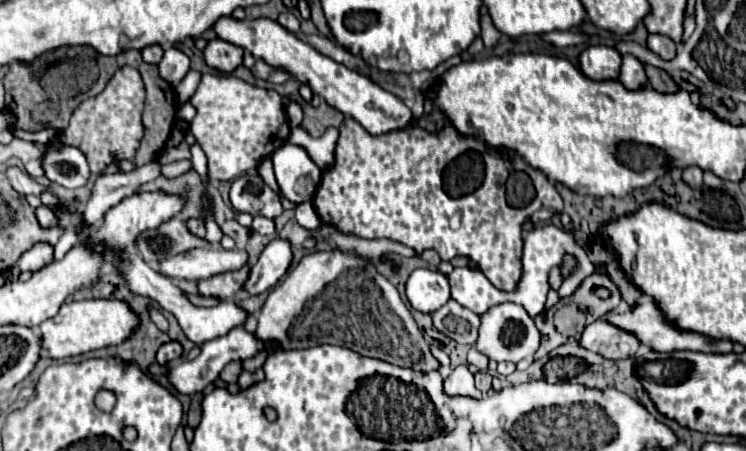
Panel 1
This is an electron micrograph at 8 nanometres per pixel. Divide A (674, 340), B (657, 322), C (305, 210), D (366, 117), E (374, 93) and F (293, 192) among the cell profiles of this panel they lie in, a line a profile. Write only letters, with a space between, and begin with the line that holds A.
A B
C
D E
F

